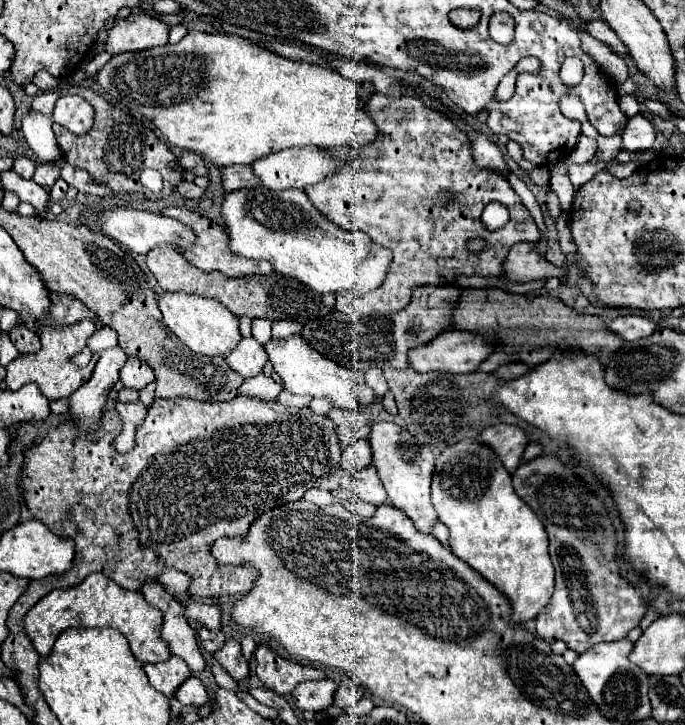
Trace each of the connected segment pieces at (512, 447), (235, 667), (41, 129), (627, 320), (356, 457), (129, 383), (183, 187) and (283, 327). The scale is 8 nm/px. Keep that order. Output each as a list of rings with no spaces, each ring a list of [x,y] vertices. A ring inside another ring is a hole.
[[[496,424],[486,428],[480,434],[480,440],[490,444],[490,448],[494,448],[494,452],[498,452],[500,460],[504,462],[504,466],[510,472],[516,472],[516,468],[522,462],[522,454],[524,448],[528,446],[528,434],[518,428],[518,426],[510,426],[510,424]]]
[[[226,638],[224,646],[216,652],[218,662],[224,666],[224,670],[234,678],[234,680],[242,680],[248,676],[250,668],[248,668],[248,660],[242,656],[242,648],[240,642],[234,638]]]
[[[28,110],[22,118],[22,134],[24,140],[30,144],[30,148],[36,152],[36,156],[44,162],[52,162],[60,156],[54,132],[52,132],[52,120],[42,116],[40,112]]]
[[[620,316],[608,324],[608,328],[618,334],[624,340],[640,340],[644,336],[650,336],[654,328],[658,328],[652,320],[640,318],[640,316]]]
[[[360,438],[356,442],[352,442],[344,452],[342,452],[342,466],[344,470],[348,470],[350,474],[360,472],[362,468],[366,468],[372,462],[372,450],[370,450],[370,442],[366,438]]]
[[[132,356],[128,358],[128,362],[122,366],[120,370],[120,380],[126,388],[134,388],[134,390],[140,390],[144,388],[146,384],[154,382],[154,370],[140,358]]]
[[[182,180],[182,182],[176,186],[176,190],[178,190],[178,194],[180,194],[182,198],[200,198],[200,196],[204,194],[202,188],[198,188],[194,182],[188,182],[188,180]]]
[[[280,320],[280,322],[274,322],[274,326],[272,326],[272,336],[274,338],[290,338],[290,336],[300,334],[300,332],[302,332],[302,324],[300,322]]]

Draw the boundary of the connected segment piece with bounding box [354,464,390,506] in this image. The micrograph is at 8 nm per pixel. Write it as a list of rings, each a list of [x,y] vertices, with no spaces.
[[[370,464],[364,474],[360,478],[354,480],[354,488],[358,492],[360,498],[364,498],[366,502],[374,504],[374,506],[384,506],[384,504],[390,504],[386,492],[384,492],[384,486],[376,474],[376,468]]]

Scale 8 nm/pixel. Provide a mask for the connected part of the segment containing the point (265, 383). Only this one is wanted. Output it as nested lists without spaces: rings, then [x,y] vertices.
[[[258,374],[254,378],[246,378],[242,382],[242,386],[238,388],[238,392],[244,396],[260,398],[260,400],[274,400],[282,392],[282,384],[274,382],[272,378],[264,376],[264,374]]]

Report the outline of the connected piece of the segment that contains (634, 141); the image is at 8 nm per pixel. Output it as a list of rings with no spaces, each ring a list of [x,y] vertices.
[[[636,114],[628,120],[624,132],[622,132],[622,142],[624,142],[624,148],[630,150],[630,152],[644,152],[644,150],[650,150],[652,144],[656,140],[656,130],[654,130],[654,124],[644,118],[642,114]]]

